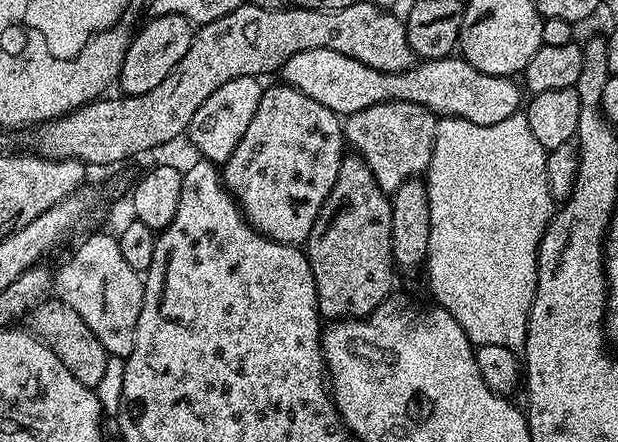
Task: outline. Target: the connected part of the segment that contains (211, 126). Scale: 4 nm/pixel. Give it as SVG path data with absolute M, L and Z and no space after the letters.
M241 76L237 80L229 80L229 84L221 84L197 112L193 112L193 120L189 120L186 137L191 138L200 159L222 164L233 156L233 148L245 136L245 128L249 128L254 114L257 113L257 104L261 104L261 96L265 89L264 83L259 78Z

